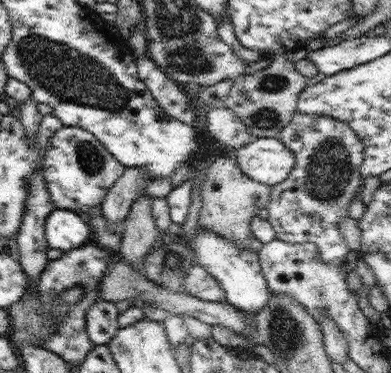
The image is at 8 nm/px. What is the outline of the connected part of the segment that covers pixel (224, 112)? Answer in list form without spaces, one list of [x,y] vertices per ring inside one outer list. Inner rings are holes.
[[[225,106],[212,107],[206,114],[206,130],[212,138],[221,144],[231,146],[234,150],[255,139],[242,120]]]

